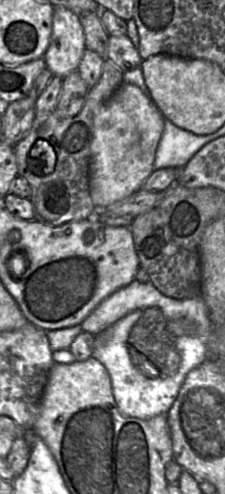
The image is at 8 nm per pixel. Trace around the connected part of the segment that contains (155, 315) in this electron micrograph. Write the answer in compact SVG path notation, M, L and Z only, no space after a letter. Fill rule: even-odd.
M157 307L143 310L129 334L128 349L136 368L141 368L147 376L152 376L152 378L171 377L180 367L181 357L176 347L176 336L168 330L168 321ZM149 368L152 368L152 372Z

